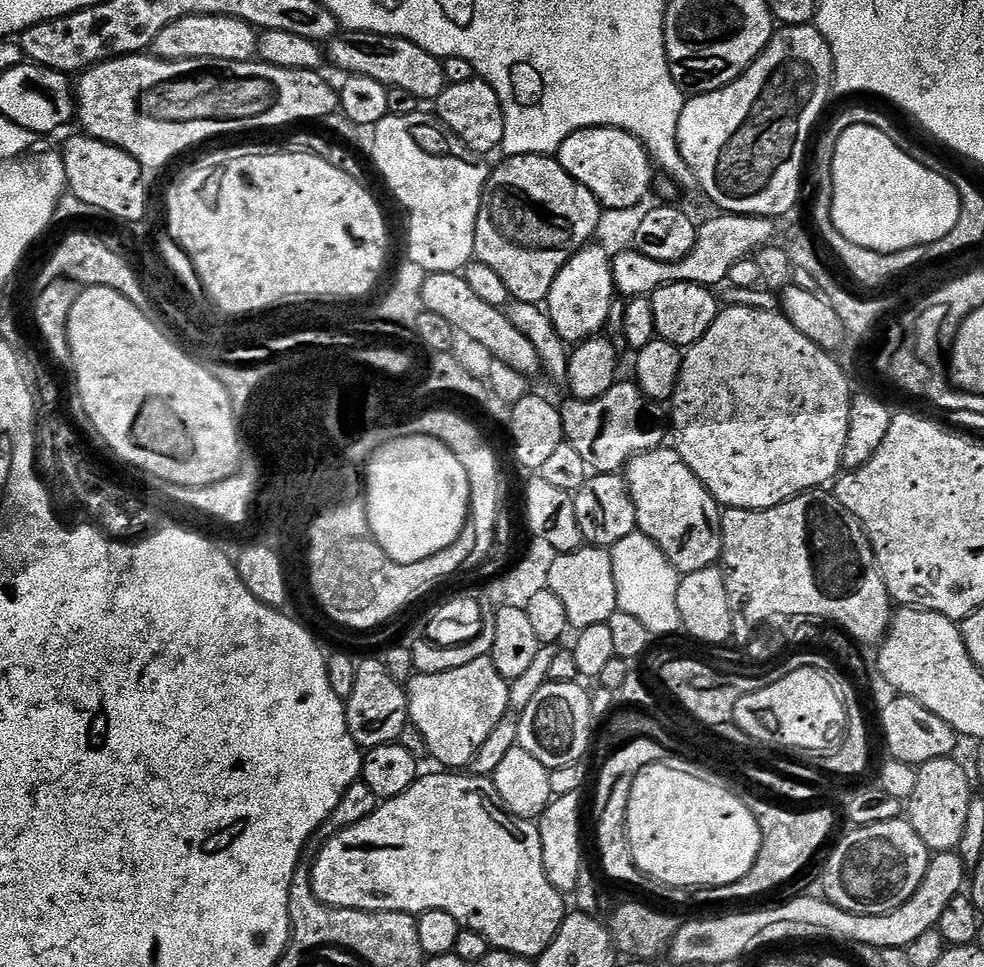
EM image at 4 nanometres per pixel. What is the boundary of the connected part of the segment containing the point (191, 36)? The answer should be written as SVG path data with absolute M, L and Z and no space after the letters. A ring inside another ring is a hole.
M187 16L170 22L166 30L154 38L150 52L160 60L252 60L257 55L257 29L238 18L225 16Z

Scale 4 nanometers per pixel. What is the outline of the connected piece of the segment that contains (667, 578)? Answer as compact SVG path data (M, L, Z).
M639 530L630 533L626 538L622 538L622 542L615 544L610 551L614 562L614 582L618 590L619 611L634 614L634 618L638 618L638 622L642 622L642 626L646 626L646 630L650 630L653 637L668 636L671 632L676 631L679 633L682 625L676 599L678 598L681 573L677 572L673 564L669 562L666 554L662 554L659 546Z

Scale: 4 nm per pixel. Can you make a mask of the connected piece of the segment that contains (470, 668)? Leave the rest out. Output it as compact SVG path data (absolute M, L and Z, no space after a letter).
M491 655L474 658L474 662L466 662L466 666L458 666L454 670L445 672L421 672L413 675L406 685L408 693L408 714L411 723L426 738L426 746L431 759L436 759L437 765L448 770L464 770L472 763L478 754L482 742L490 738L490 730L502 722L502 718L509 715L508 690L510 684L498 674Z

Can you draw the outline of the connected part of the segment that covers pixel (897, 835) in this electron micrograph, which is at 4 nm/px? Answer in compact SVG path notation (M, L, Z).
M907 819L878 822L865 828L853 827L849 836L844 836L836 844L836 849L828 856L828 865L824 868L823 895L831 904L837 904L842 910L854 914L886 914L898 910L918 890L928 872L930 853L922 838L908 824Z

